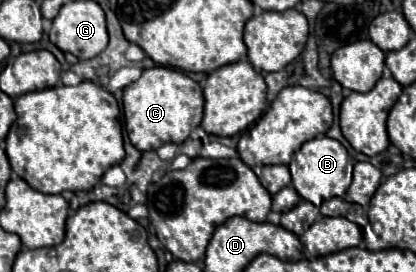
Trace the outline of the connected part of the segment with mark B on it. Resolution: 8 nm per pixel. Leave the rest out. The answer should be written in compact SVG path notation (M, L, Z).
M326 135L314 137L306 141L296 153L290 167L291 185L298 191L298 195L316 207L320 207L322 201L332 197L342 197L352 182L355 161L349 156L344 145L336 139L330 139Z

